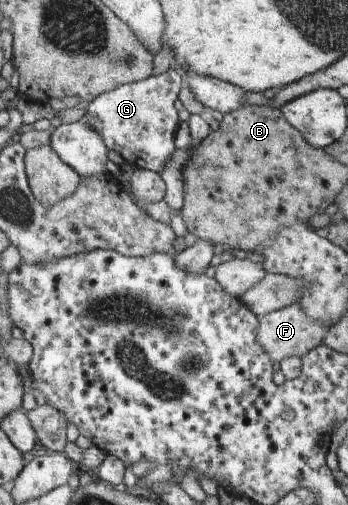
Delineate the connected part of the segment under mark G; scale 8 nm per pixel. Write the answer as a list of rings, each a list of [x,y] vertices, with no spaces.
[[[169,68],[161,75],[119,86],[89,102],[84,119],[99,131],[105,146],[118,153],[133,168],[163,172],[177,150],[175,134],[180,121],[175,104],[183,90],[181,80],[179,70]]]

